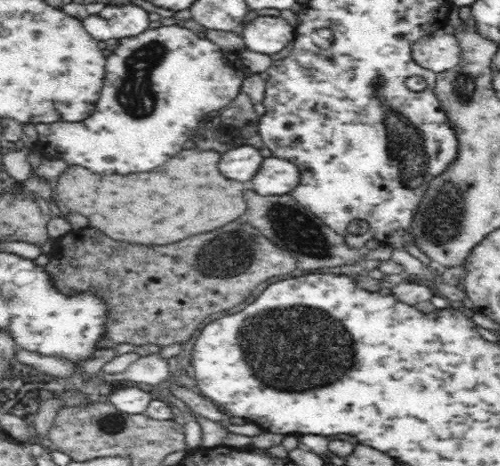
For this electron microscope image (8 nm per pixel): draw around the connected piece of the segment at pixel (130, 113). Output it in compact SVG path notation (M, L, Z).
M171 25L147 29L136 37L119 41L119 47L107 57L105 85L97 105L97 113L89 121L67 123L59 121L50 124L36 124L38 140L34 145L44 159L65 159L71 165L81 165L97 173L139 173L151 171L157 165L175 157L183 143L191 139L201 119L225 107L233 101L242 89L247 70L236 53L219 48L209 39L200 39L190 29Z

